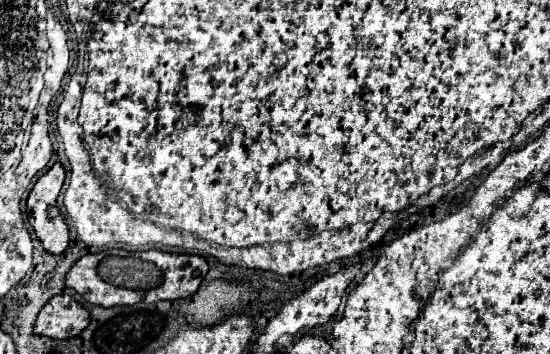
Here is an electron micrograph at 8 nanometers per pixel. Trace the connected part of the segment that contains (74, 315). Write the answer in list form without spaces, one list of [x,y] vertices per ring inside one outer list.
[[[52,296],[48,304],[38,312],[34,334],[50,338],[72,338],[78,336],[90,322],[88,310],[78,304],[72,296]]]

